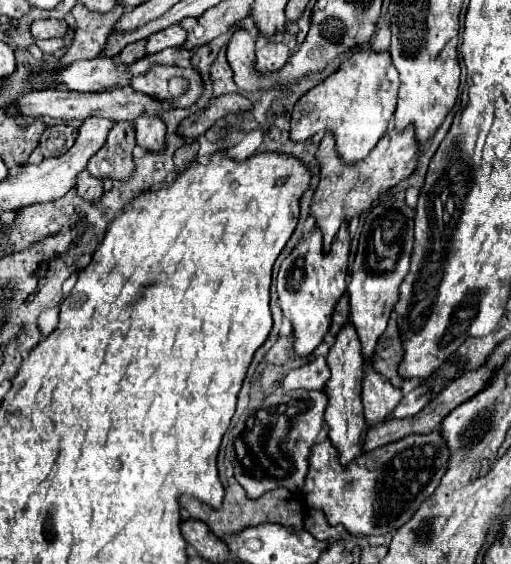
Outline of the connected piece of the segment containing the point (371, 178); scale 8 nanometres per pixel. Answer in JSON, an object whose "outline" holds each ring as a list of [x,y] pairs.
{"outline":[[[407,127],[405,131],[387,129],[377,147],[365,159],[361,159],[361,163],[341,163],[341,155],[337,155],[335,149],[333,133],[327,131],[319,145],[319,159],[321,181],[311,201],[311,215],[315,217],[315,223],[323,233],[323,249],[327,251],[343,221],[351,221],[353,217],[361,215],[365,209],[371,207],[379,193],[387,191],[393,185],[399,185],[415,171],[419,161],[419,143],[415,139],[413,127]]]}

